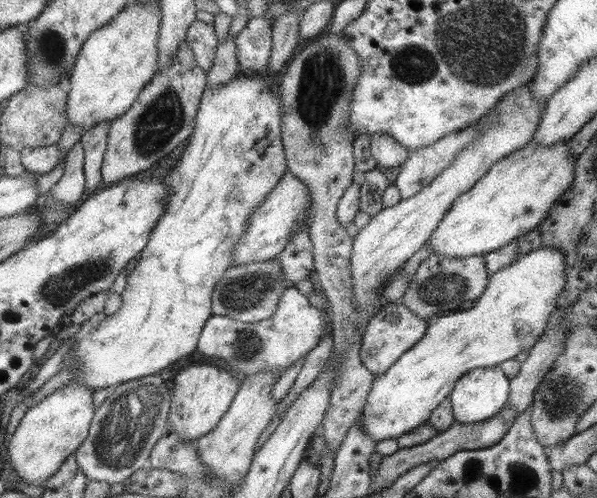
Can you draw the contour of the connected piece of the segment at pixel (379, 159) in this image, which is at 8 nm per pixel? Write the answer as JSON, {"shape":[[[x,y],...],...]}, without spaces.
{"shape":[[[372,134],[369,149],[378,168],[398,167],[408,157],[409,151],[386,134]]]}

